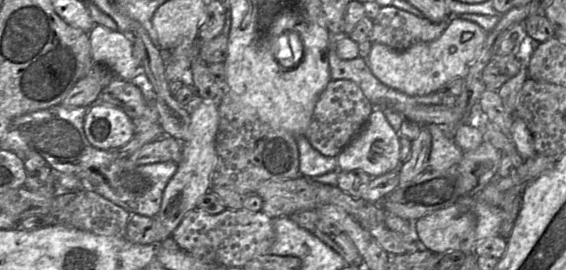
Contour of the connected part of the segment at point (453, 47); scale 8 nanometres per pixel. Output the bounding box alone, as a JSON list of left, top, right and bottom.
[366,18,487,96]

